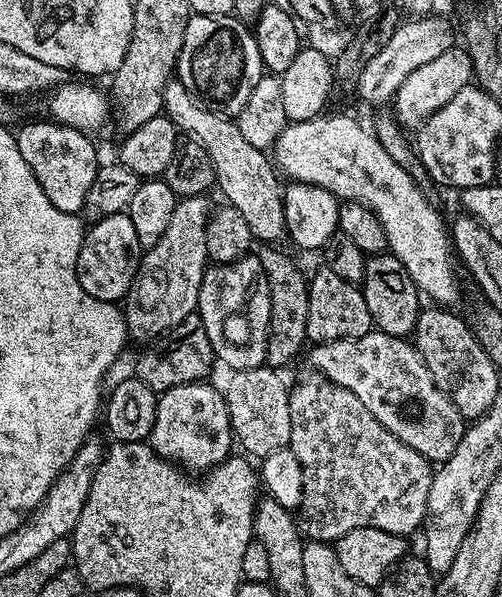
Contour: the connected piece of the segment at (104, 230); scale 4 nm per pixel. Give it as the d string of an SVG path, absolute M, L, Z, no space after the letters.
M125 211L105 215L98 223L91 223L83 235L82 248L78 252L78 281L92 298L118 302L126 296L139 265L140 245L136 226Z

